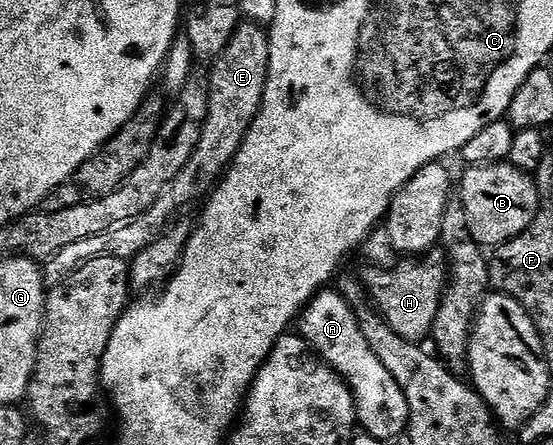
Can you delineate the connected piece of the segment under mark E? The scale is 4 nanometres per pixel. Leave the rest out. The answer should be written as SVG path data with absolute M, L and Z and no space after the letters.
M247 20L235 29L222 58L214 59L210 67L209 116L205 120L205 128L201 130L201 140L197 140L197 148L189 158L189 164L181 170L181 176L177 176L177 180L161 196L161 200L157 200L157 204L153 204L153 208L149 208L145 216L101 236L89 236L85 240L79 240L77 244L71 244L69 248L57 252L57 256L48 258L42 267L43 281L48 287L59 286L74 270L79 270L84 262L94 258L134 260L142 250L149 248L149 244L163 237L168 227L176 221L175 213L178 210L193 205L198 198L203 200L210 195L237 156L245 136L251 130L253 120L263 107L265 84L269 76L270 43L268 31L256 22Z

